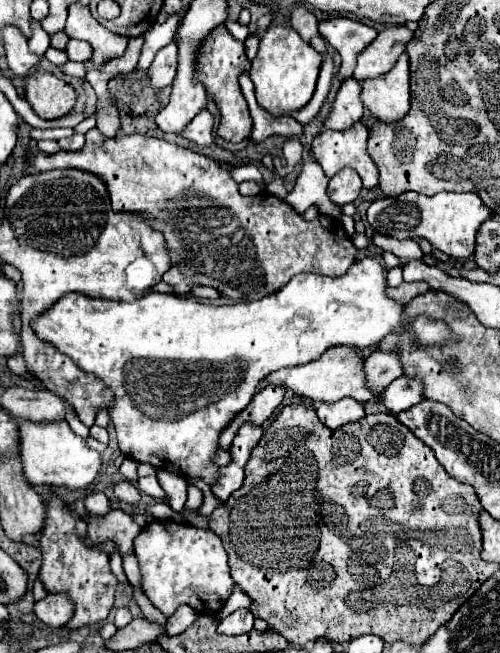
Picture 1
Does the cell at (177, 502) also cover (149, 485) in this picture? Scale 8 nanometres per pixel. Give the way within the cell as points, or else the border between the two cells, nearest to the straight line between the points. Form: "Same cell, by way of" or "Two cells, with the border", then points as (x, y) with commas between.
Two cells, with the border (157, 473), (159, 483), (161, 484), (161, 487), (165, 490), (165, 493), (167, 493), (167, 502)

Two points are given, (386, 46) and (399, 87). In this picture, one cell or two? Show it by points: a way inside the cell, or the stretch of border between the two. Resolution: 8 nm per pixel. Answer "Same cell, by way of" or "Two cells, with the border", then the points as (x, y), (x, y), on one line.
Two cells, with the border (361, 82), (391, 71), (397, 64), (399, 57), (406, 52)

